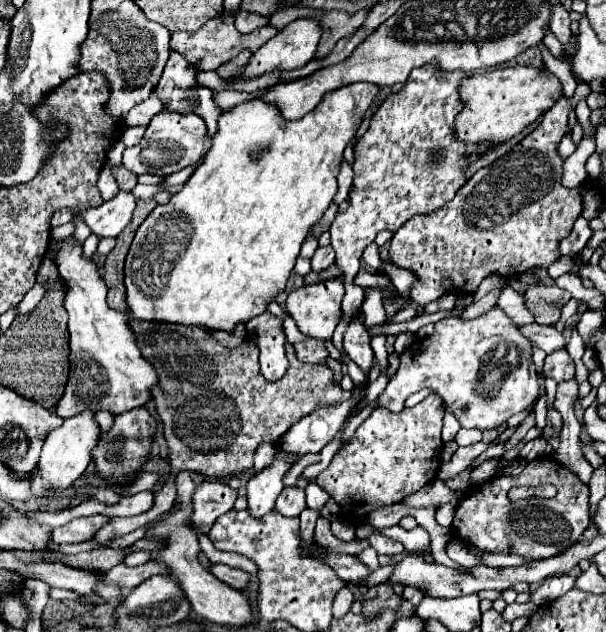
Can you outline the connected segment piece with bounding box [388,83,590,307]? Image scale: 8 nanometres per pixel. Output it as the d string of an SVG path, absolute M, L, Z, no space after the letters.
M588 83L578 85L576 95L572 99L562 97L558 103L542 115L542 121L538 127L526 135L510 153L506 153L496 163L476 171L474 177L470 177L456 193L456 197L446 203L442 209L434 211L432 215L416 215L410 221L406 221L392 237L388 259L396 267L412 271L418 281L414 281L408 297L412 303L426 307L430 301L436 301L446 293L444 281L452 285L452 289L460 295L472 295L484 277L488 275L500 275L504 279L512 275L520 275L526 269L532 267L550 267L562 253L560 253L560 241L570 235L574 221L582 213L582 191L588 185L578 187L564 187L562 185L562 165L564 157L558 155L558 143L560 139L570 131L568 129L568 113L576 107L580 99L586 99L590 93Z

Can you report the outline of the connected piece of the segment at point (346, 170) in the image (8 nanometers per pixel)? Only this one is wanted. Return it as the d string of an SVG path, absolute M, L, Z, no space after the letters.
M342 161L340 173L338 173L338 193L336 193L334 201L336 203L342 203L348 197L350 187L352 187L352 167L346 161Z

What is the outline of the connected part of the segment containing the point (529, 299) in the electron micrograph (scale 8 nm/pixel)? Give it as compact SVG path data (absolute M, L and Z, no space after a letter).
M534 285L528 287L524 301L530 313L534 315L536 323L540 325L554 325L560 319L560 309L572 299L572 295L556 285Z

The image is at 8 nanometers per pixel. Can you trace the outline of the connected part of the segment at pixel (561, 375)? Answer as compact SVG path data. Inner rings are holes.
M566 349L554 351L546 357L544 375L552 377L556 383L562 383L562 381L568 381L574 377L574 361L570 359Z

